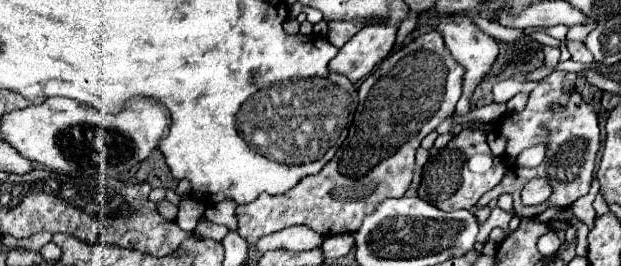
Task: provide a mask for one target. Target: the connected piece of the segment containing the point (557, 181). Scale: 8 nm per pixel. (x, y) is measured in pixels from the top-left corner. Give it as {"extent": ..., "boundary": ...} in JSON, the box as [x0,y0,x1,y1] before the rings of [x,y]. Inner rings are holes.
{"extent":[476,72,600,218],"boundary":[[[552,72],[546,78],[538,80],[538,86],[532,90],[530,100],[526,104],[526,108],[522,112],[514,112],[514,114],[506,114],[500,120],[498,132],[500,136],[504,136],[508,140],[506,144],[506,156],[518,156],[524,148],[538,144],[538,142],[548,142],[550,144],[550,156],[546,156],[546,160],[542,162],[540,168],[522,168],[524,174],[520,176],[522,180],[518,180],[518,176],[514,176],[514,182],[500,182],[492,188],[490,192],[486,192],[477,202],[476,208],[486,206],[490,200],[498,198],[504,192],[510,192],[514,196],[514,210],[516,216],[524,218],[524,216],[536,216],[540,212],[546,210],[548,204],[556,204],[556,206],[572,206],[574,200],[578,200],[580,196],[584,196],[590,190],[592,184],[592,170],[594,170],[594,158],[600,150],[600,126],[598,126],[598,116],[596,110],[590,102],[586,102],[576,90],[564,90],[564,78],[568,74],[566,72]],[[552,104],[560,104],[562,110],[552,110]],[[548,168],[550,168],[550,184],[552,184],[552,196],[548,198],[548,202],[540,204],[540,206],[524,206],[518,198],[520,190],[526,186],[526,182],[534,176],[548,176]]]}

